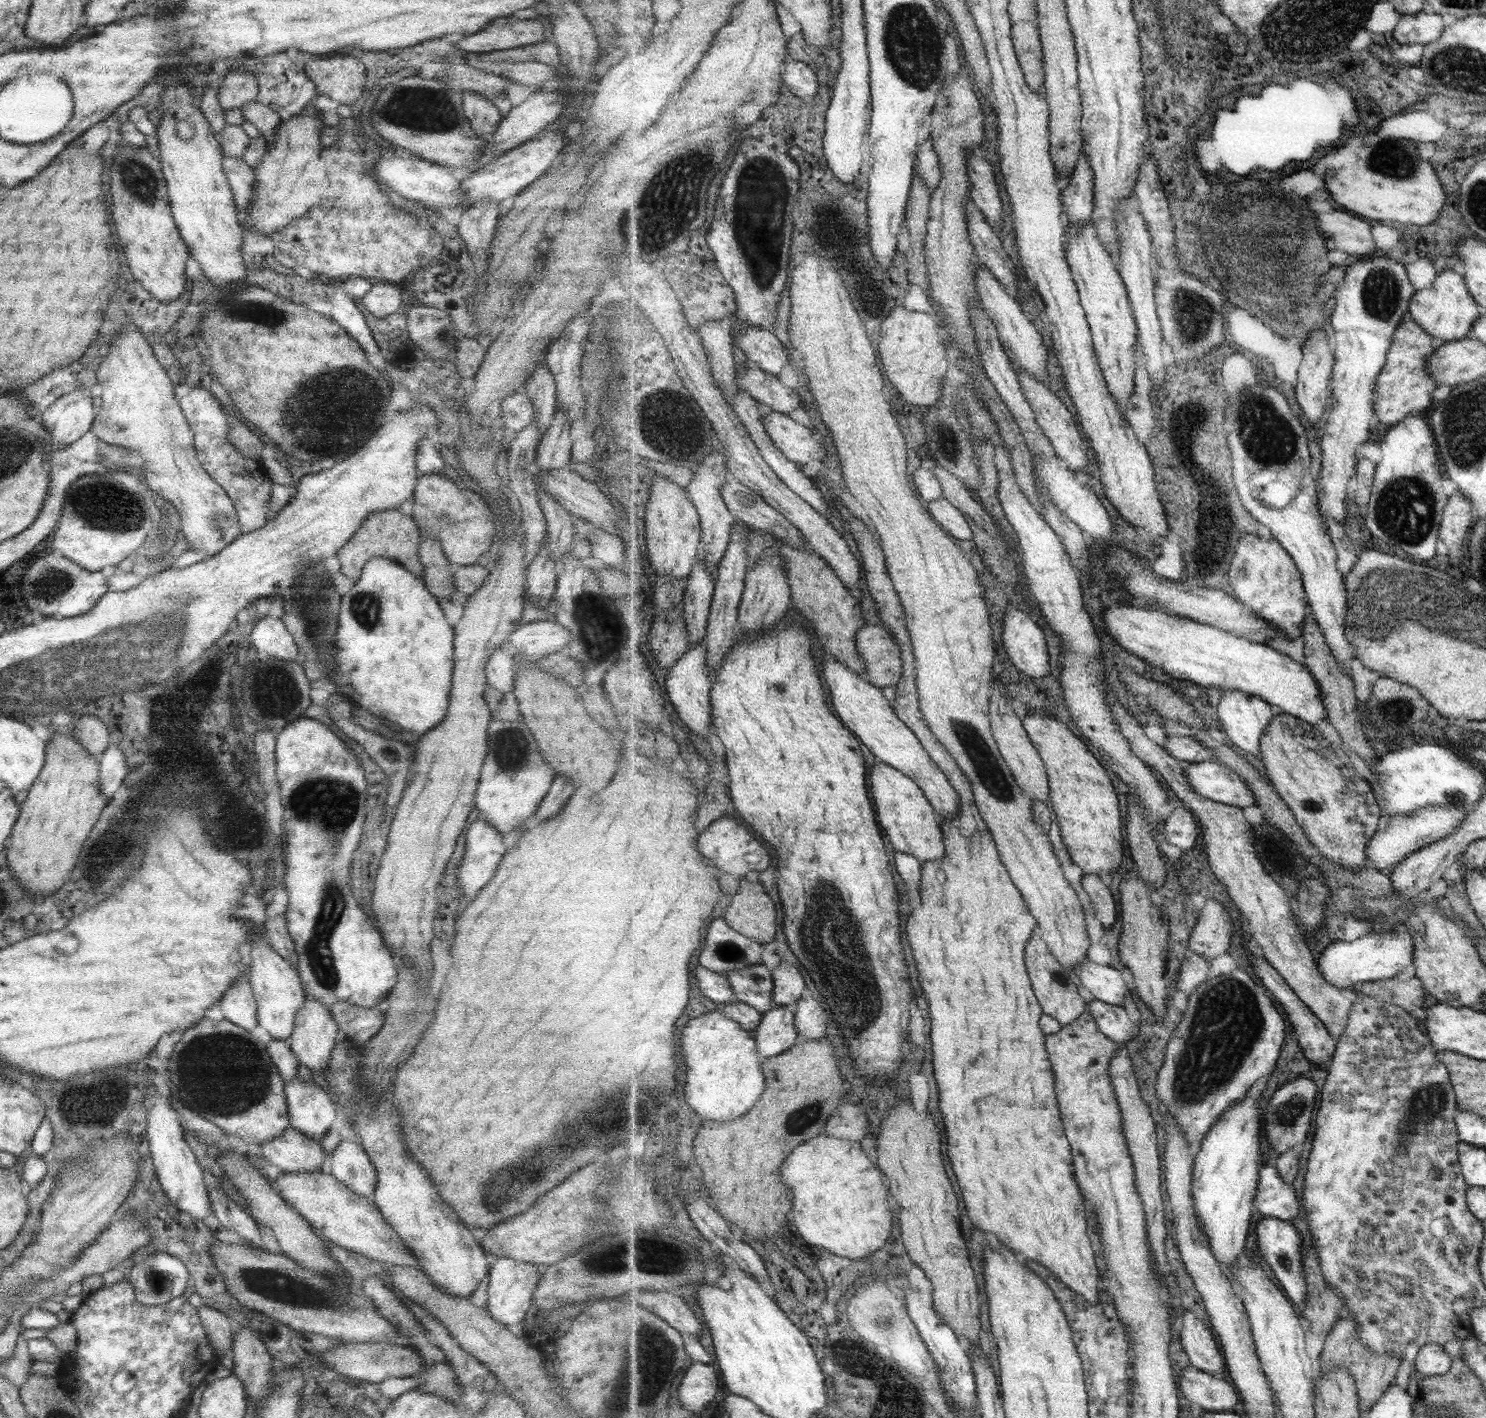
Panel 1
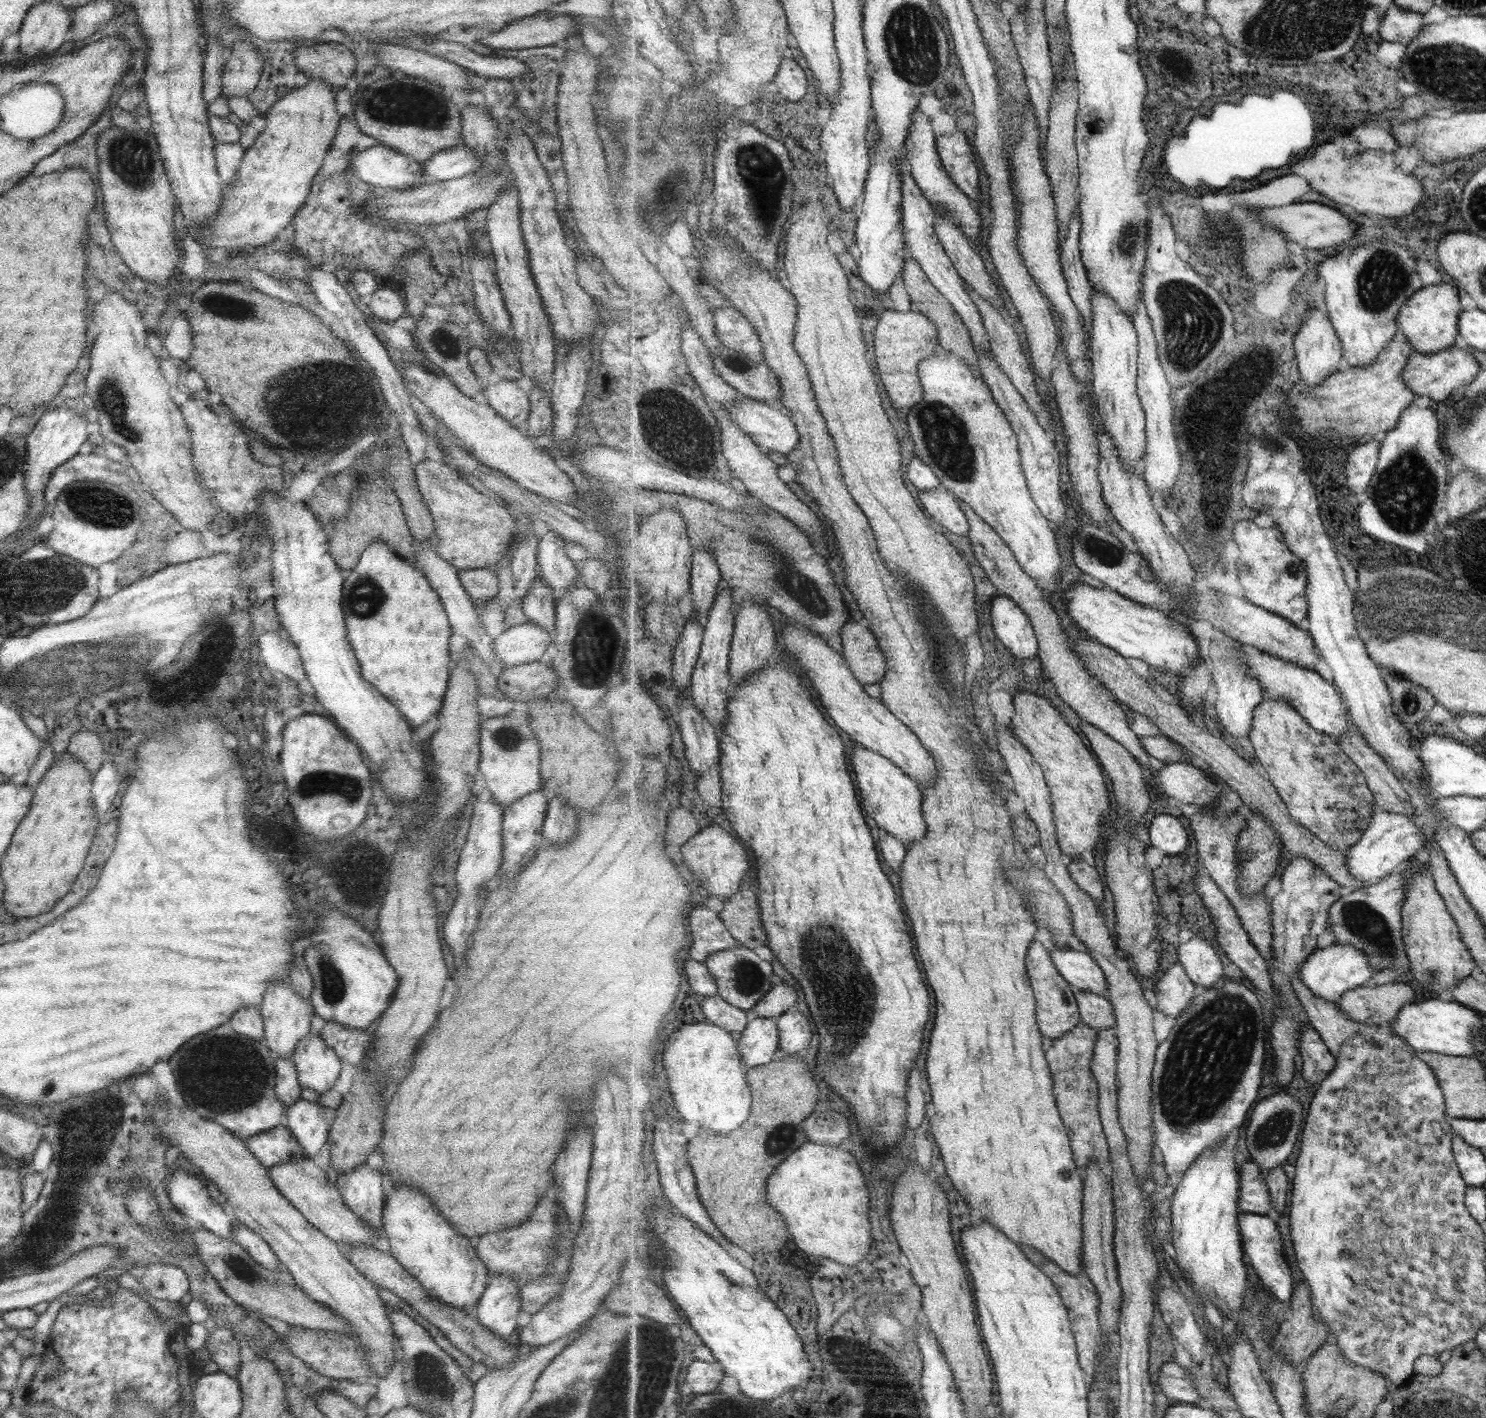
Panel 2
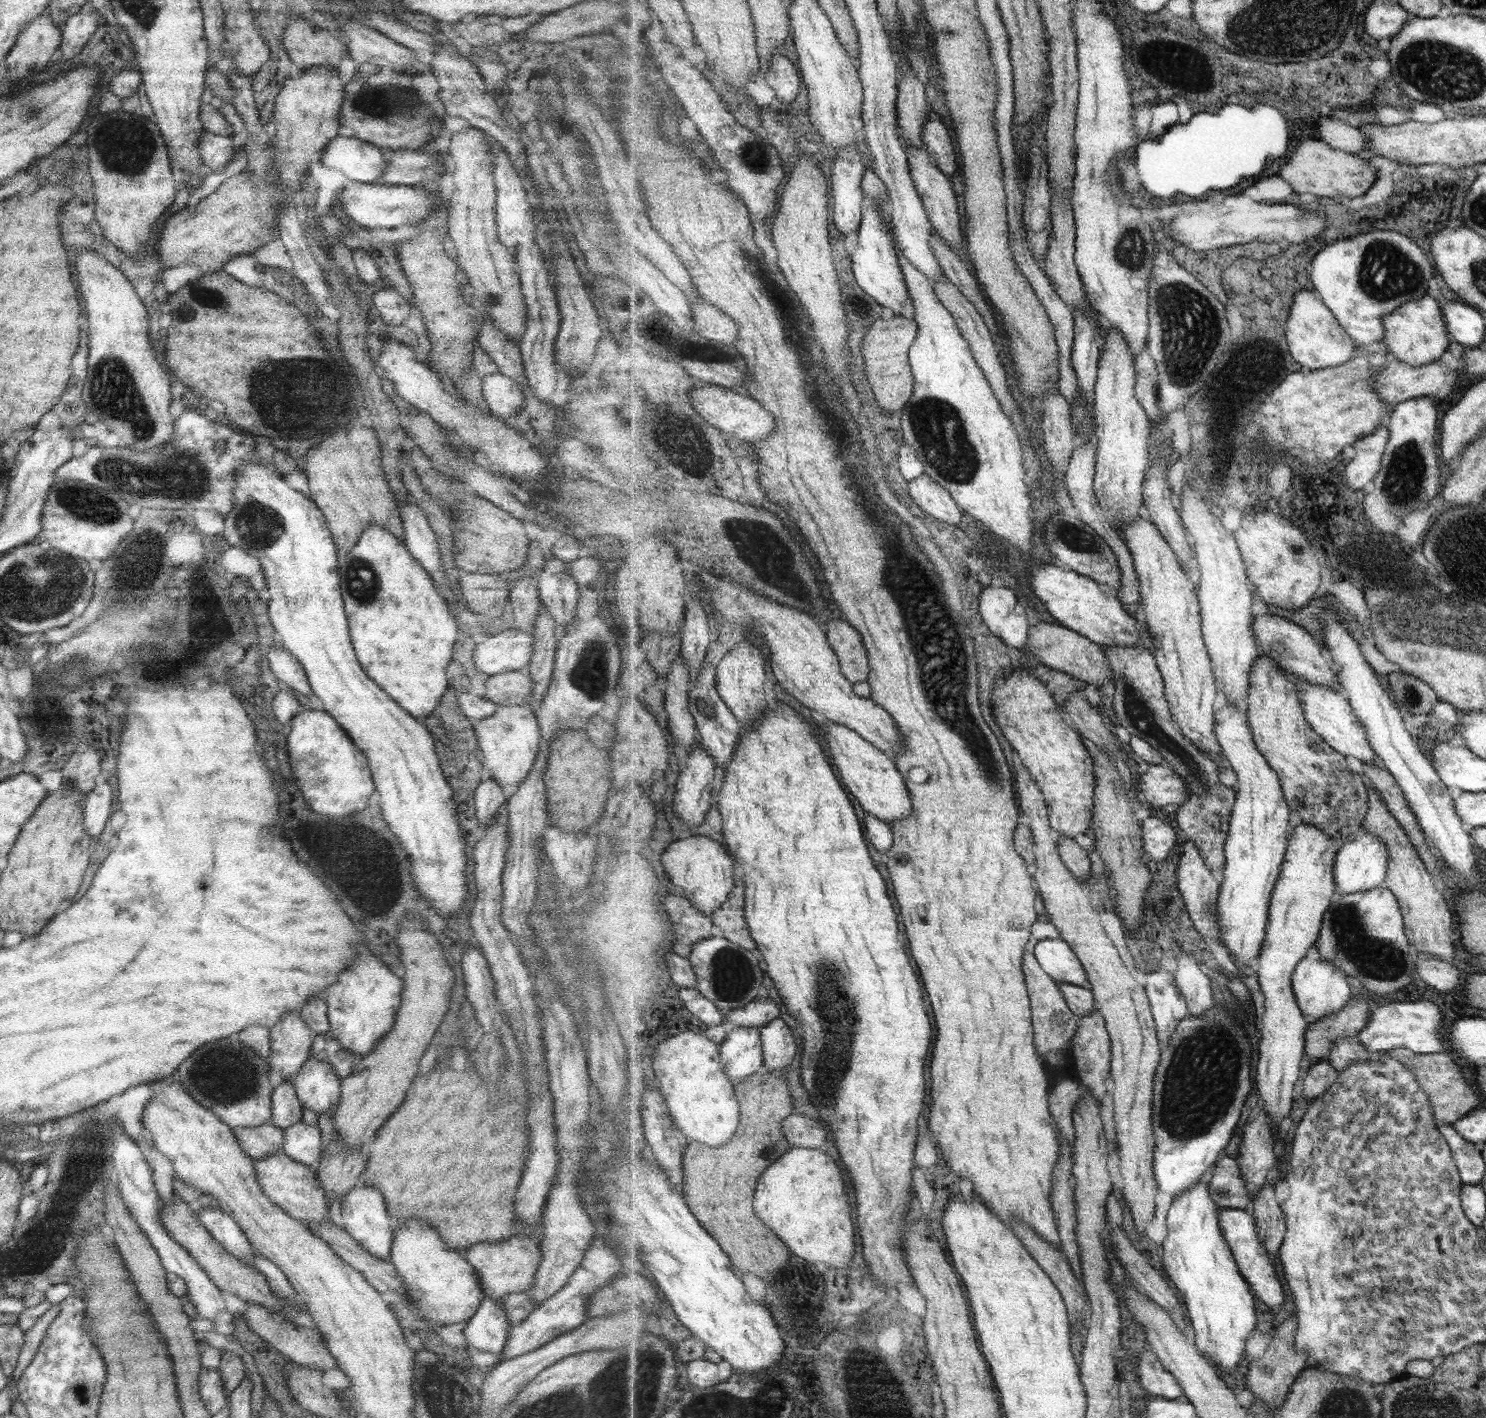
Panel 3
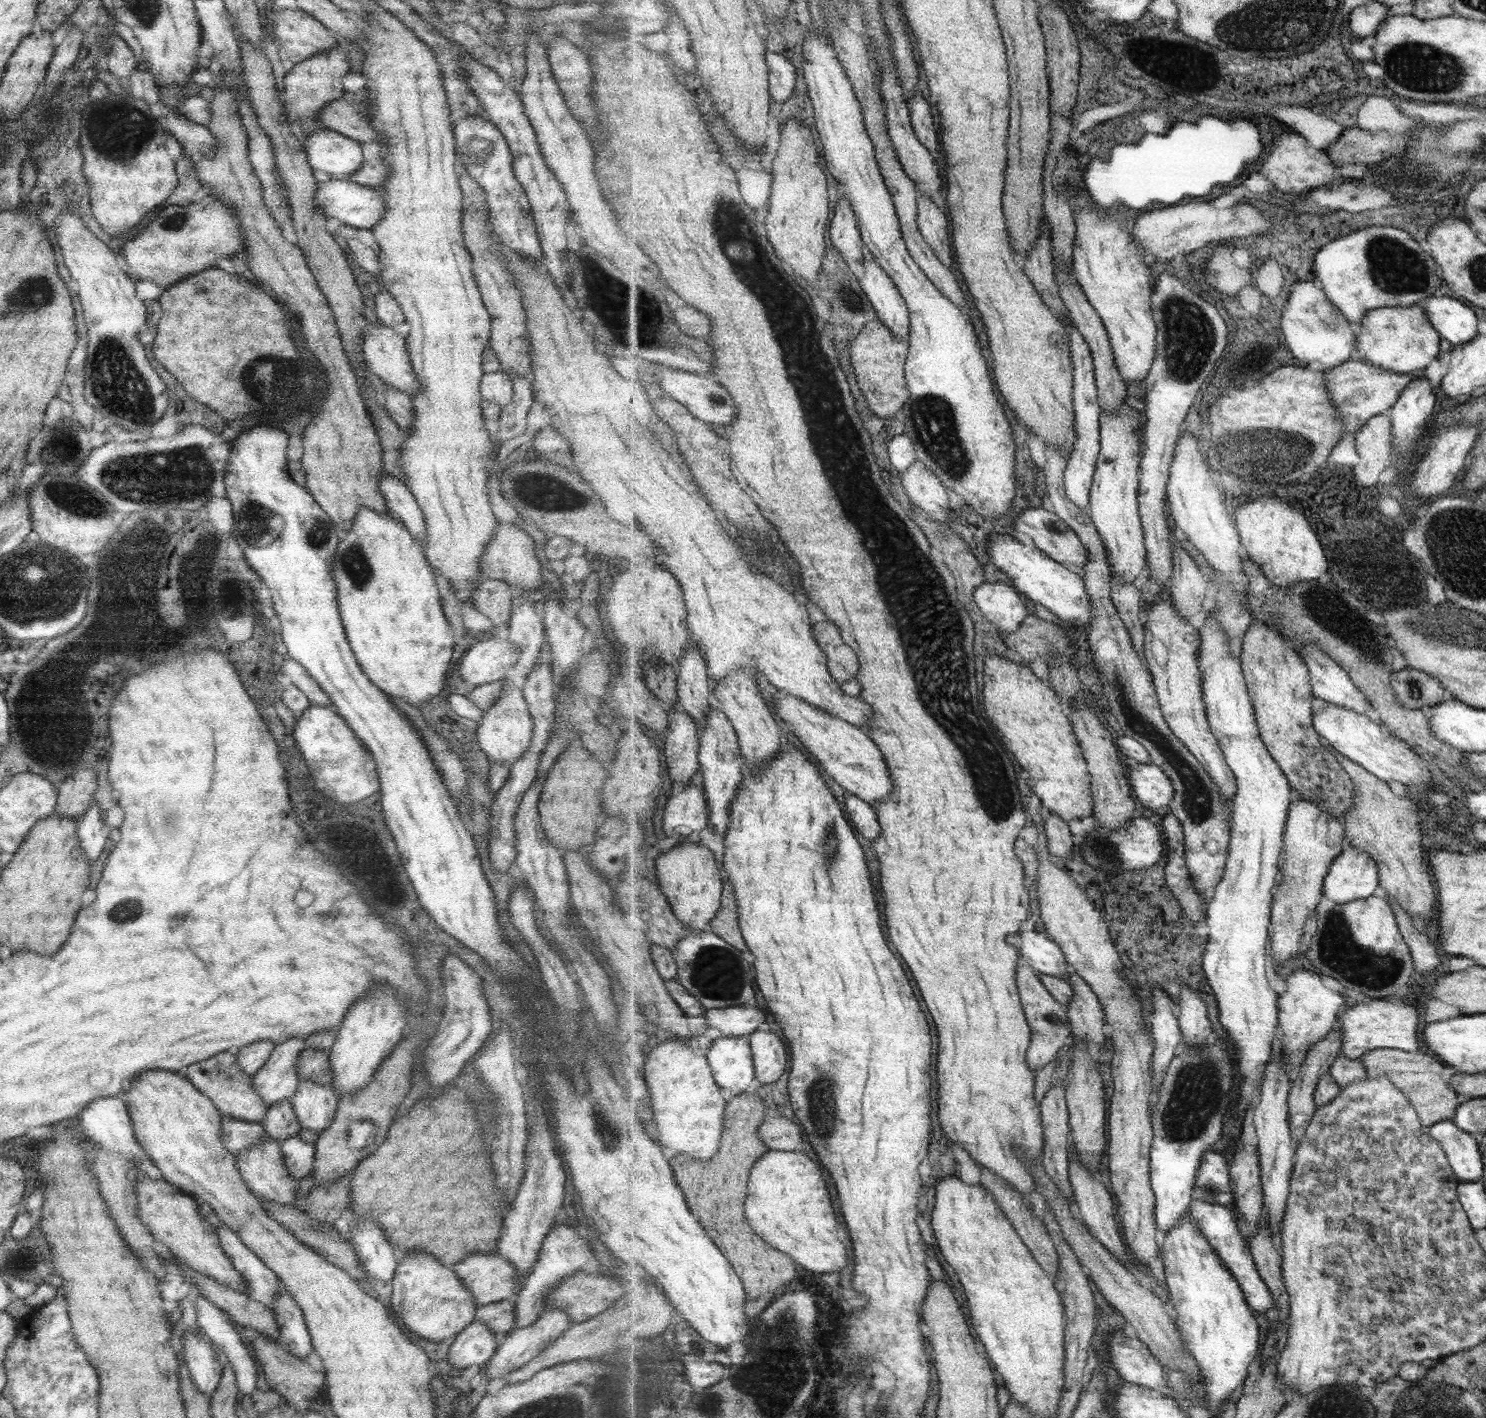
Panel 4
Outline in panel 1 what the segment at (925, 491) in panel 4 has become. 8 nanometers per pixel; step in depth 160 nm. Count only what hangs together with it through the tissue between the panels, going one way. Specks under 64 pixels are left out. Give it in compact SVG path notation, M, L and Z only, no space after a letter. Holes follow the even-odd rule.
M947 498L929 502L929 511L932 512L933 518L941 523L953 534L954 538L963 541L973 541L974 534L972 526L965 516L951 503Z

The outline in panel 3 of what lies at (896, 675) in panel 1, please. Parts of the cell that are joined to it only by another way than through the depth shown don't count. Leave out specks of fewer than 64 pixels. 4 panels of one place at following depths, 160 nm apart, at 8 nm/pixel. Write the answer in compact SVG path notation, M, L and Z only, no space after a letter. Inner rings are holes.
M830 620L826 623L830 645L840 658L841 670L851 682L865 682L871 673L868 650L859 630L849 622Z

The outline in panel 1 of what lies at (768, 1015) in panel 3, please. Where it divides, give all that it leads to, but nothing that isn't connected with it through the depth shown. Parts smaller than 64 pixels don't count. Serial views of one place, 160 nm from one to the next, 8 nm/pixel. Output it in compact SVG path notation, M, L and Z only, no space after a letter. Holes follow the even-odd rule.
M780 962L772 972L774 981L773 1002L777 1007L788 1006L801 1000L801 994L805 992L807 984L799 968L795 968L789 962Z

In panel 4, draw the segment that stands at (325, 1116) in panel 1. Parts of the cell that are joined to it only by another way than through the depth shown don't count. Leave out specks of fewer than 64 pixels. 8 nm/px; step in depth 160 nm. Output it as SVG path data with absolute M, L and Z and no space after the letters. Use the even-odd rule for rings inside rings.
M297 1134L280 1140L278 1143L285 1168L290 1176L296 1180L306 1176L312 1169L314 1161L313 1144L303 1142Z

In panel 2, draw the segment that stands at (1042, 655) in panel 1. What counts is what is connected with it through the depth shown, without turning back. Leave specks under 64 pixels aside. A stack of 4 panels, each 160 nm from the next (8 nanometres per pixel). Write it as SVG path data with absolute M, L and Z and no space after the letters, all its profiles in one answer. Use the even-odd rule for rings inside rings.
M1007 595L991 601L992 624L1000 641L1020 659L1039 656L1040 643L1032 620Z

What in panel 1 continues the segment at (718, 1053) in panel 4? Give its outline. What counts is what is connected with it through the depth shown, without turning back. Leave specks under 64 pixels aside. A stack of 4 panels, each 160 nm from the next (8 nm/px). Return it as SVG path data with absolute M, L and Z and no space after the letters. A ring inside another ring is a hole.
M797 1001L788 1006L776 1006L764 1013L755 1038L760 1055L766 1059L783 1054L799 1042L796 1003Z

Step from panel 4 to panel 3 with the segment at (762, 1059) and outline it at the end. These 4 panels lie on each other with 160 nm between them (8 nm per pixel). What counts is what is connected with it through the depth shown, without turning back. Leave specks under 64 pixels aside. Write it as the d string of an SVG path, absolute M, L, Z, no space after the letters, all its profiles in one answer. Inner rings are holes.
M781 1019L773 1020L761 1027L764 1045L764 1067L766 1070L786 1069L799 1052L799 1038L793 1036L793 1030Z

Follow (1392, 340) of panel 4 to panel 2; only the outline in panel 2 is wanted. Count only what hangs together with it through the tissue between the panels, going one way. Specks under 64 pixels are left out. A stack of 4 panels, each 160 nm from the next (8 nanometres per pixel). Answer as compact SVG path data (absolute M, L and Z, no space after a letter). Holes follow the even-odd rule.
M1450 281L1425 286L1413 294L1402 306L1397 317L1397 324L1400 331L1410 340L1416 352L1435 354L1453 347L1457 334L1460 334L1459 322L1460 315L1463 313L1457 287Z

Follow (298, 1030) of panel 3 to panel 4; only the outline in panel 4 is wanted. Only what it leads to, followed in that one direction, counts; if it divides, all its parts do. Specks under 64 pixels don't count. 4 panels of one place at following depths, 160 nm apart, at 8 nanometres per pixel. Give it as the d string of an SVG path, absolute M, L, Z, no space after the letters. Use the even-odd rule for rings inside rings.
M288 1038L275 1044L265 1064L250 1077L253 1092L263 1101L265 1108L288 1100L295 1093L300 1081L295 1061L304 1047L303 1038Z

